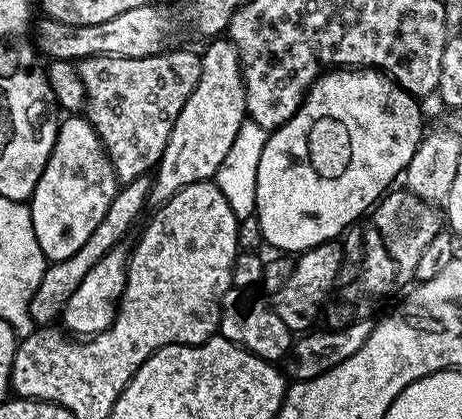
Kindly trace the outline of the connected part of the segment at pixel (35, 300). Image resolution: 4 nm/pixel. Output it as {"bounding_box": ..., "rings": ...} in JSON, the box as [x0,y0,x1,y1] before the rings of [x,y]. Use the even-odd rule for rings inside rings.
{"bounding_box":[29,177,150,327],"rings":[[[148,177],[136,178],[124,183],[118,189],[115,200],[111,200],[111,208],[107,208],[107,216],[103,216],[103,220],[99,220],[95,232],[91,232],[91,236],[87,236],[87,240],[79,249],[71,256],[67,256],[67,260],[49,262],[46,265],[43,276],[39,280],[39,288],[35,288],[29,305],[29,314],[38,327],[48,327],[50,324],[56,323],[67,308],[67,300],[71,300],[75,288],[79,288],[79,284],[83,284],[83,276],[87,276],[87,272],[91,272],[91,268],[95,268],[95,264],[99,264],[99,260],[103,260],[103,256],[107,256],[107,252],[111,252],[111,248],[115,248],[125,240],[123,238],[140,216],[141,209],[149,202],[150,185]]]}

